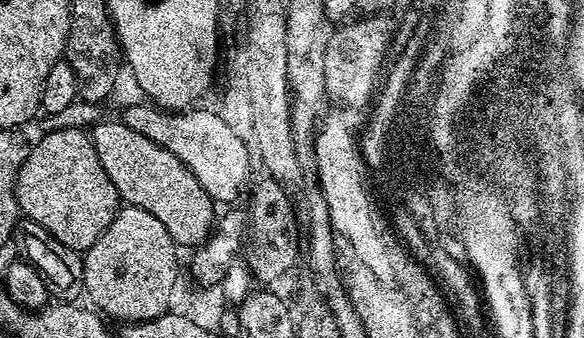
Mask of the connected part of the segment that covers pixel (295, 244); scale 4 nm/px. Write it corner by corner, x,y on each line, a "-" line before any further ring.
264,177
257,183
250,197
248,208
248,226
245,234
247,265
253,280
266,291
276,293
276,297
289,300
296,291
296,283
289,279
298,253
302,251
302,241
298,239
296,215
292,207
291,196
274,178

